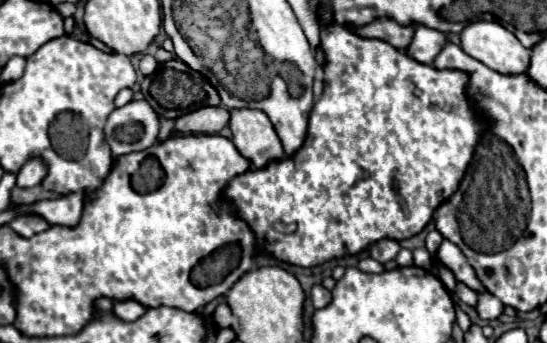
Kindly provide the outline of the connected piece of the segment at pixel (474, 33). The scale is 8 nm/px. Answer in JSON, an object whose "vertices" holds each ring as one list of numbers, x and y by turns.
{"vertices":[[476,20,460,32,460,48,500,74,522,74,530,64,530,50,496,22]]}

